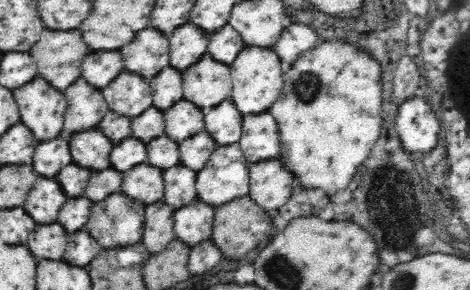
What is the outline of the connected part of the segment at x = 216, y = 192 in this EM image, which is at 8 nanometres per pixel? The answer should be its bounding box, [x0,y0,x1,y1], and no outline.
[197,143,249,207]

